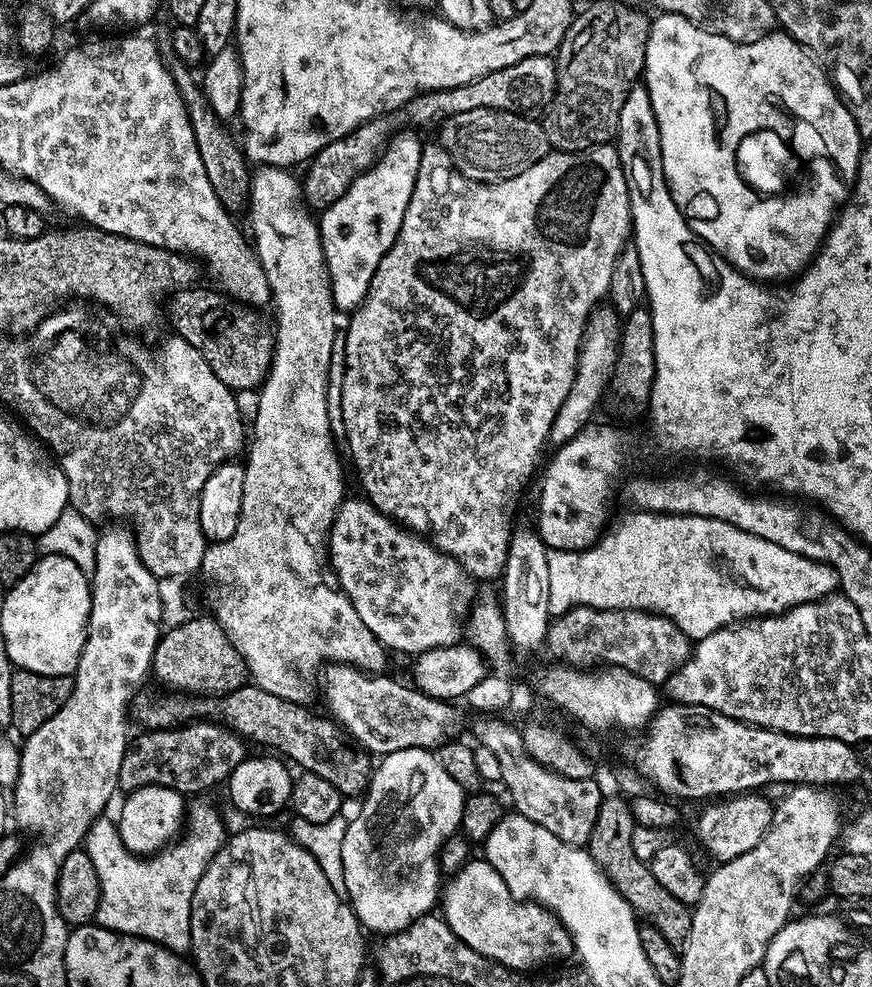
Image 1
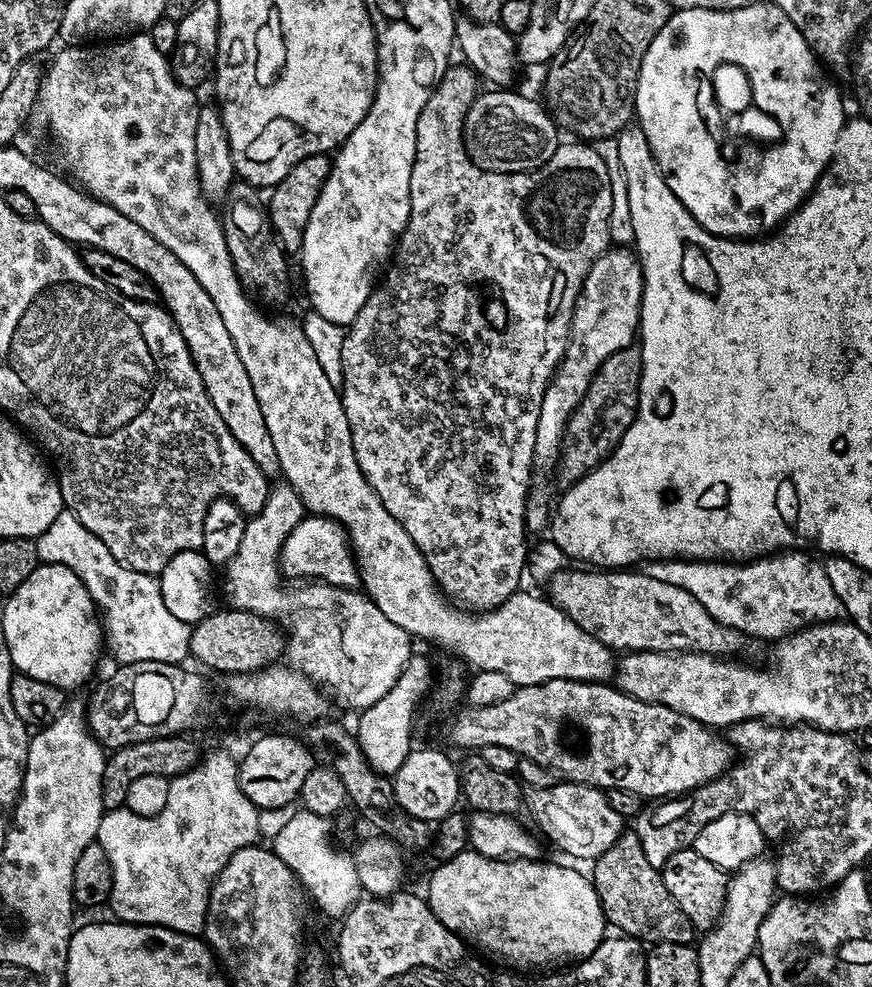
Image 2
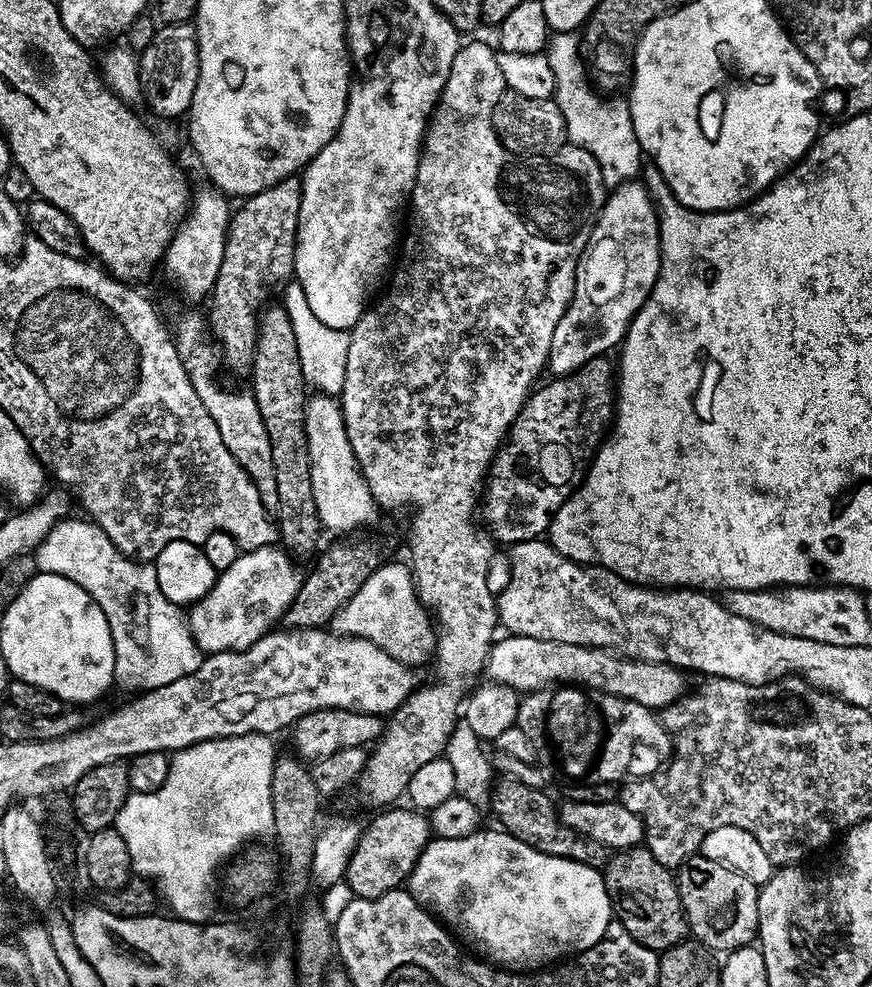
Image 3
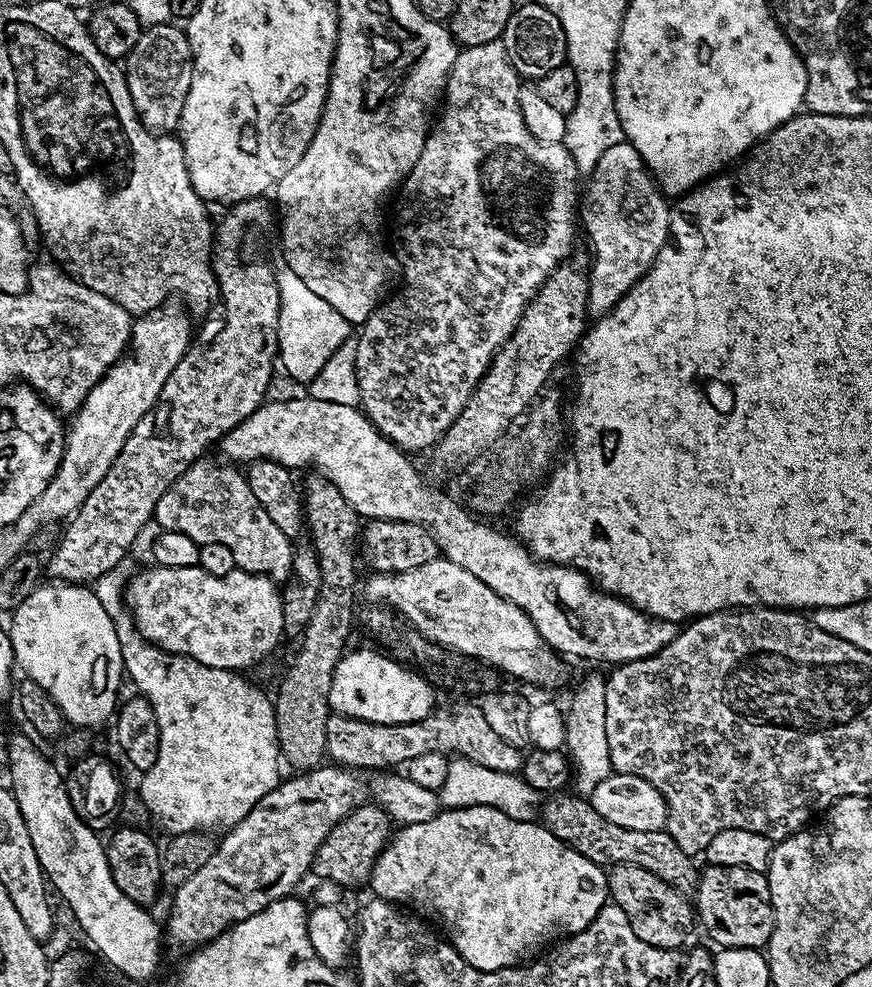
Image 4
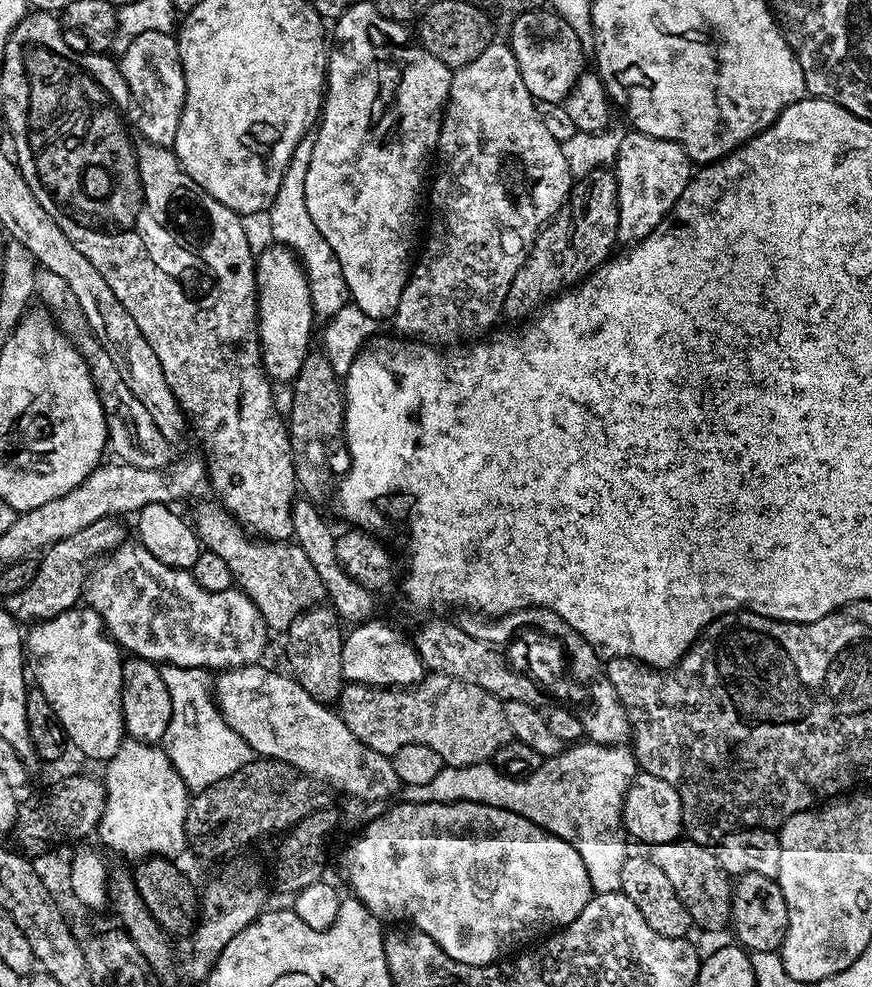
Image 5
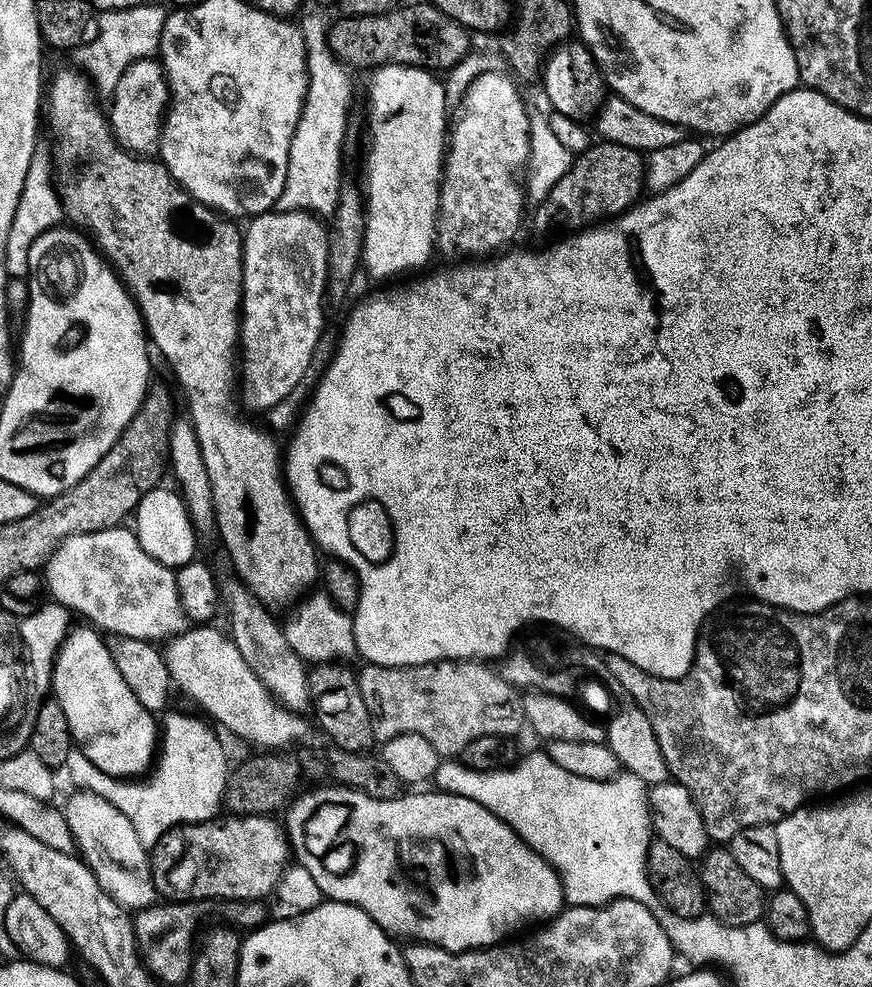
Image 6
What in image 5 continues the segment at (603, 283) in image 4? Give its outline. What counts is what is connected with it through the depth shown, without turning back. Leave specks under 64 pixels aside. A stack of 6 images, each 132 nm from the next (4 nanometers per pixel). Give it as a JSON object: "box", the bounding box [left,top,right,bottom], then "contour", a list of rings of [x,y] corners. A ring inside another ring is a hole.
{"box":[614,131,694,246],"contour":[[[625,131],[620,138],[614,165],[618,182],[618,234],[621,245],[631,246],[645,238],[668,216],[682,190],[694,175],[694,165],[678,142],[654,138],[645,132]]]}

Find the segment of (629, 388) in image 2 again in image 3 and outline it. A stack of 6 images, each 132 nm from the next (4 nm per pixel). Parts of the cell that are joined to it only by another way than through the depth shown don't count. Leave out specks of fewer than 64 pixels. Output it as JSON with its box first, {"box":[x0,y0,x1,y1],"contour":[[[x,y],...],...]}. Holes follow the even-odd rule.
{"box":[482,355,616,546],"contour":[[[607,355],[590,358],[570,376],[555,377],[540,390],[535,389],[518,418],[512,424],[507,441],[501,445],[486,480],[486,493],[482,502],[482,514],[488,520],[487,531],[493,541],[500,540],[507,546],[521,544],[523,540],[539,540],[548,531],[554,514],[580,487],[585,462],[591,461],[600,447],[602,438],[610,432],[610,421],[615,415],[616,370]]]}

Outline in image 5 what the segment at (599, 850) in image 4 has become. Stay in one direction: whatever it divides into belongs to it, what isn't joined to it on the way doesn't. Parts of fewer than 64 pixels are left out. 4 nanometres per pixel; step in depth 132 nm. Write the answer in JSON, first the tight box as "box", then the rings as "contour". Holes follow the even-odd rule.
{"box":[650,838,734,932],"contour":[[[681,838],[674,842],[651,845],[650,855],[654,864],[665,871],[670,886],[674,886],[676,896],[682,898],[682,906],[686,906],[697,929],[720,932],[731,925],[734,884],[728,872],[722,870],[715,851],[709,845],[696,844],[692,840]]]}

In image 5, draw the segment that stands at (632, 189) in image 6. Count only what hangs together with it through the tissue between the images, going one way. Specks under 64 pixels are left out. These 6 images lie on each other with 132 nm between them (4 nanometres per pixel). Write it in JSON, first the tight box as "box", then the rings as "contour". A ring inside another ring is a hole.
{"box":[503,168,618,320],"contour":[[[600,168],[593,172],[587,179],[580,178],[572,185],[572,192],[568,195],[568,203],[551,221],[540,231],[540,237],[533,244],[522,270],[514,274],[514,282],[506,294],[503,315],[516,320],[519,316],[528,318],[533,315],[545,302],[553,299],[557,294],[579,285],[581,280],[595,272],[605,260],[613,255],[618,241],[618,182],[615,171],[608,168]]]}

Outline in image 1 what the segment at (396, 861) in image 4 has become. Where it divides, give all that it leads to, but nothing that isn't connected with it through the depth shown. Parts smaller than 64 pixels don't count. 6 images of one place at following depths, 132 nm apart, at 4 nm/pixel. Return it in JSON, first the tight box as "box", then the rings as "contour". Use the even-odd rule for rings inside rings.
{"box":[442,858,573,970],"contour":[[[483,858],[469,859],[467,864],[455,869],[452,881],[445,883],[442,888],[442,919],[450,926],[450,930],[466,946],[470,946],[480,956],[502,964],[513,970],[536,970],[539,964],[548,964],[559,956],[573,951],[572,938],[563,924],[540,904],[526,900],[518,900],[508,893],[506,882],[502,882],[502,874],[494,870]]]}

